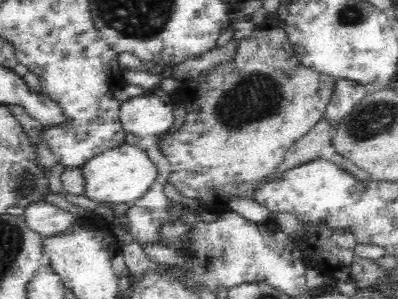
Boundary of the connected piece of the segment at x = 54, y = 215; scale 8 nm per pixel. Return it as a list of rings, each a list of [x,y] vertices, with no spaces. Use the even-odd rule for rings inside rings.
[[[44,199],[33,200],[24,207],[21,217],[33,230],[41,235],[63,231],[74,221],[73,213],[48,203]]]

